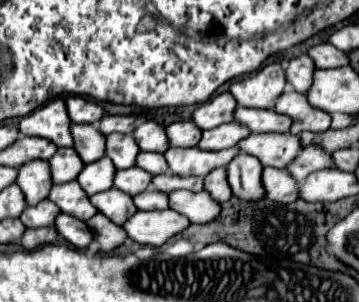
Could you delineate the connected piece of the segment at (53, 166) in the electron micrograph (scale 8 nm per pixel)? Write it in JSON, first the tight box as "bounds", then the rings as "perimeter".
{"bounds":[48,148,84,184],"perimeter":[[[58,148],[58,152],[48,162],[54,184],[76,180],[76,176],[84,168],[84,162],[80,162],[80,156],[74,148]]]}

